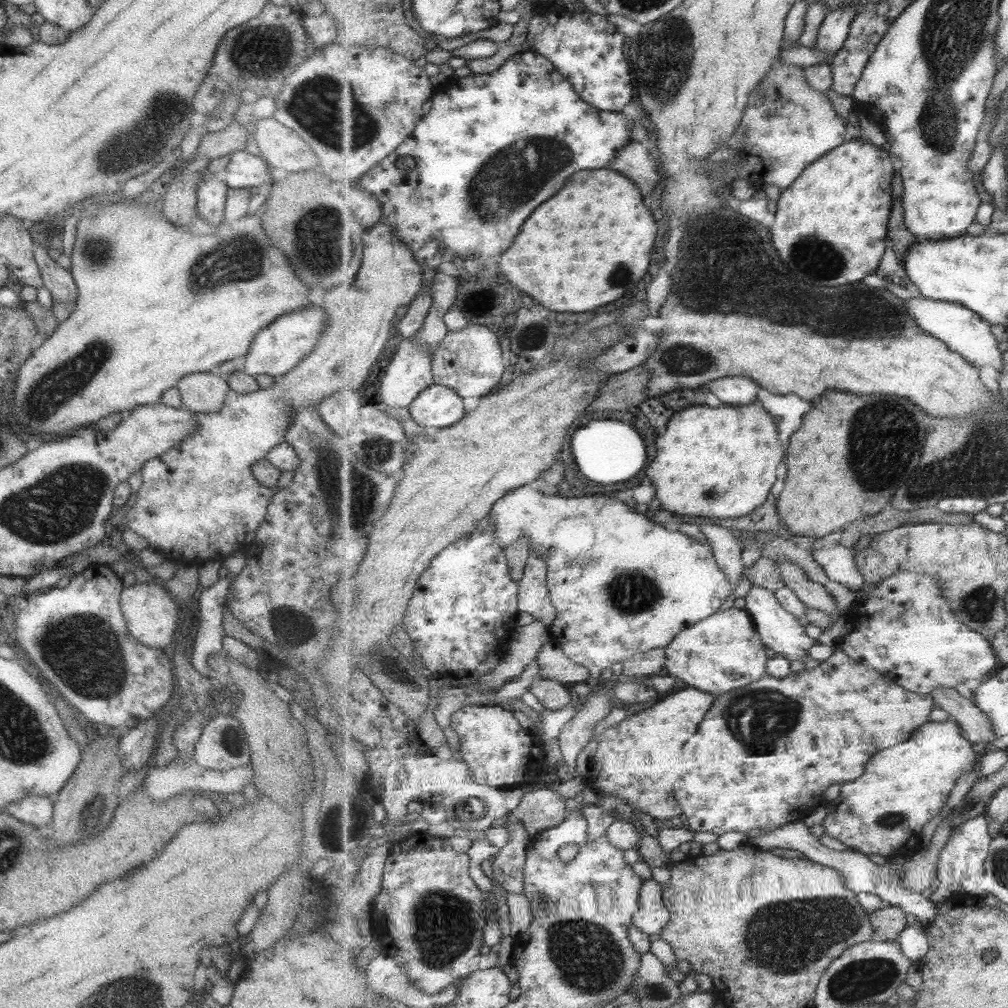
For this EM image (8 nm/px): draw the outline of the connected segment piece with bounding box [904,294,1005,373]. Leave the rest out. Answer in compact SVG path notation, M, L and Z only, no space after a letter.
M923 294L920 297L904 300L904 304L908 308L908 313L921 328L925 329L925 332L944 341L953 352L964 356L972 365L977 368L992 366L1000 373L1004 370L1004 352L999 350L999 342L992 331L993 325L983 320L979 313L973 312L962 304L933 300Z

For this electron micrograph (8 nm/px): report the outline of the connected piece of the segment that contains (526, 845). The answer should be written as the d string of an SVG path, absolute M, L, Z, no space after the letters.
M508 816L504 826L511 833L510 841L500 849L492 862L492 876L508 893L523 893L526 860L534 839L527 833L527 829L511 816Z

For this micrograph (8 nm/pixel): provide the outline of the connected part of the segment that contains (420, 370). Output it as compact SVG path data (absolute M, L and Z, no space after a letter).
M404 339L400 342L399 350L394 354L392 361L385 368L383 378L371 388L372 397L381 406L410 406L420 392L429 388L434 382L433 358L431 352L415 339Z

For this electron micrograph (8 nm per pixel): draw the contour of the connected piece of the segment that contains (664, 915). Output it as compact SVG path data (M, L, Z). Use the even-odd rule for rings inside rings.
M653 877L640 888L640 907L633 917L633 924L649 936L659 934L670 921L672 912L664 903L664 886Z

